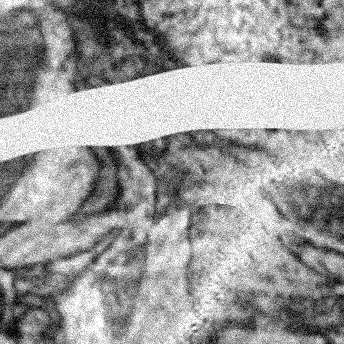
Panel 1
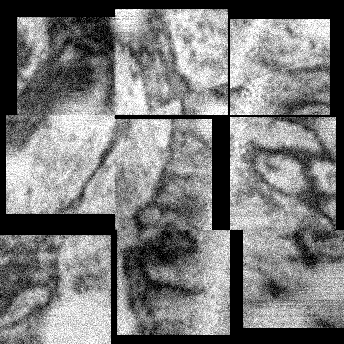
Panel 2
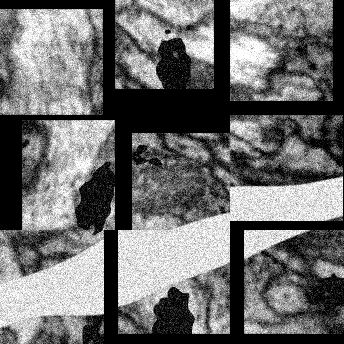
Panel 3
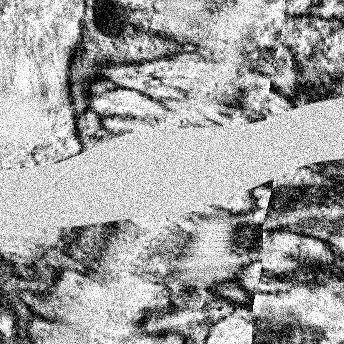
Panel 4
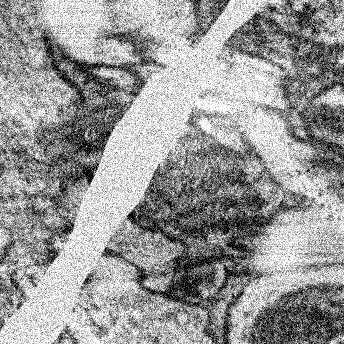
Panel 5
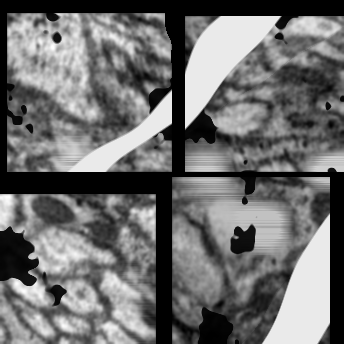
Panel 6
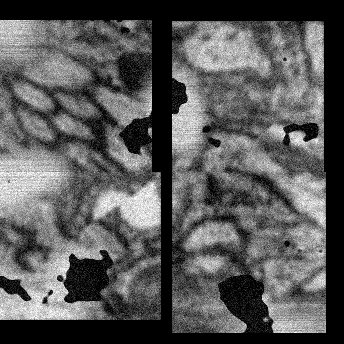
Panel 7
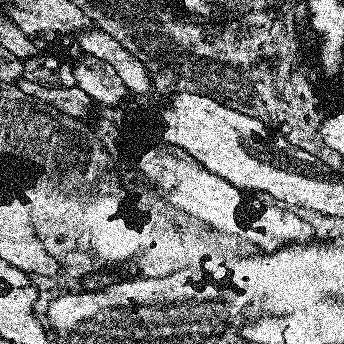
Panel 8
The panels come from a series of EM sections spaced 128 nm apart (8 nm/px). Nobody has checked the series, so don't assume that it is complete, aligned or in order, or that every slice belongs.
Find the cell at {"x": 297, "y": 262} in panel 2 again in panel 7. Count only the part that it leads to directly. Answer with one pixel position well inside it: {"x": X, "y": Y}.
{"x": 96, "y": 243}

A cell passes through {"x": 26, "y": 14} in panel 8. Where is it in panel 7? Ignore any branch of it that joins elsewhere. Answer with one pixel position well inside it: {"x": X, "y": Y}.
{"x": 56, "y": 70}

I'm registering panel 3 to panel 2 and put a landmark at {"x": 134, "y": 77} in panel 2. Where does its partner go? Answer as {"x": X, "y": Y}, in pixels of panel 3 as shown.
{"x": 90, "y": 17}

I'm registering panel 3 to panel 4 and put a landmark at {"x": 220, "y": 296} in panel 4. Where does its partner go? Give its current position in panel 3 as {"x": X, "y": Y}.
{"x": 224, "y": 295}

